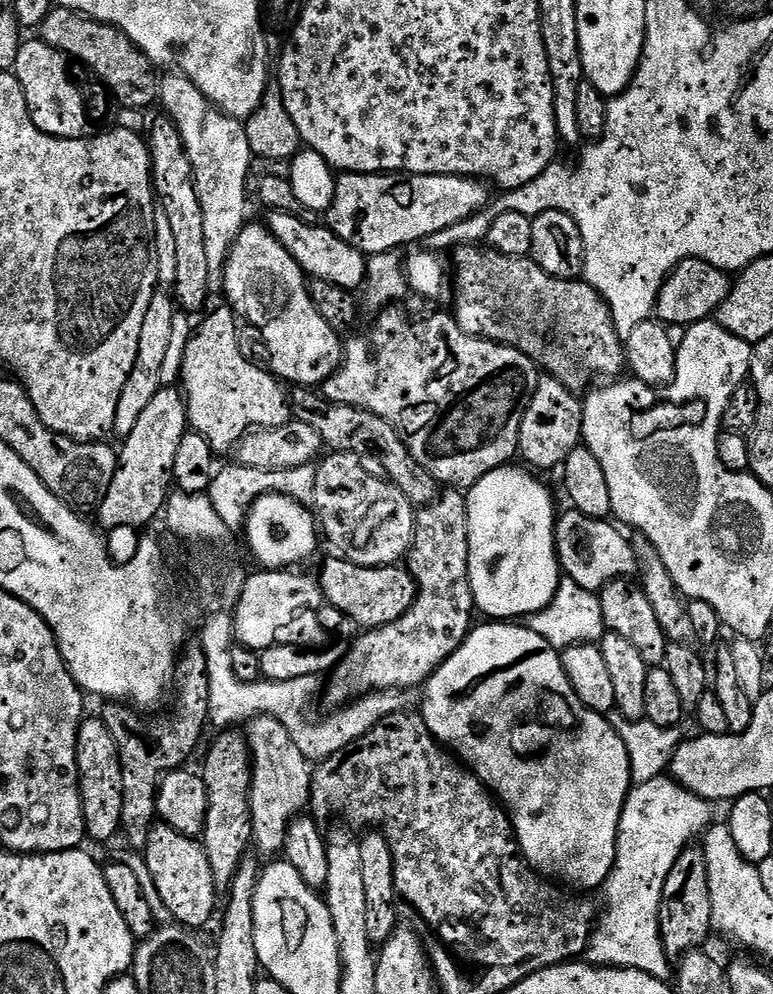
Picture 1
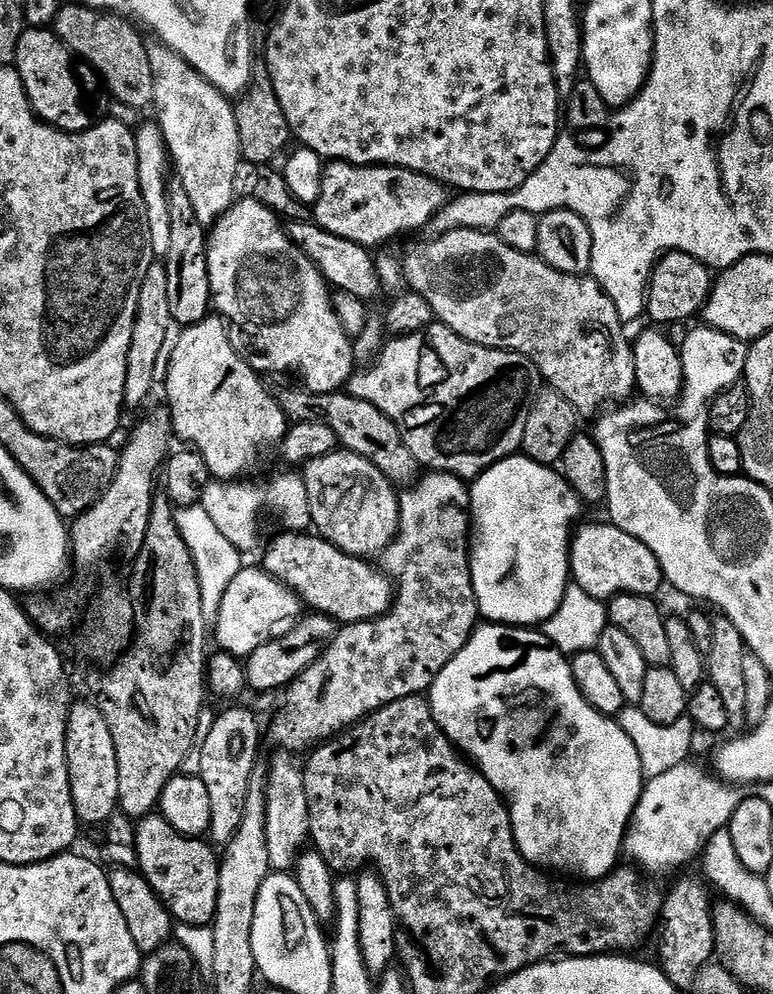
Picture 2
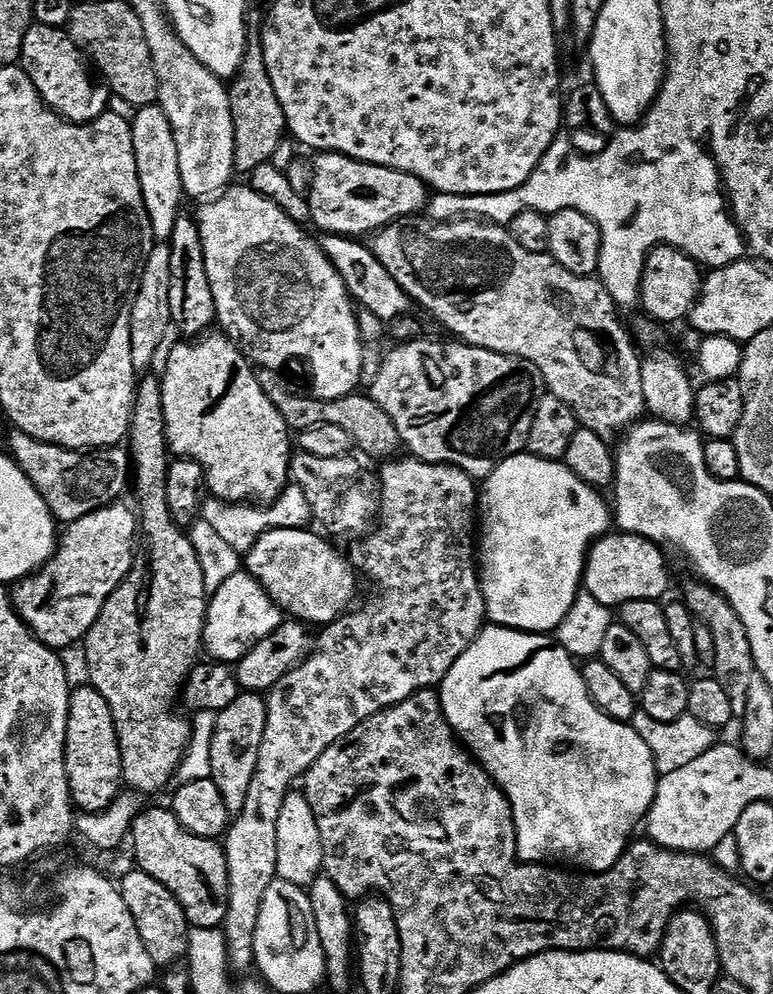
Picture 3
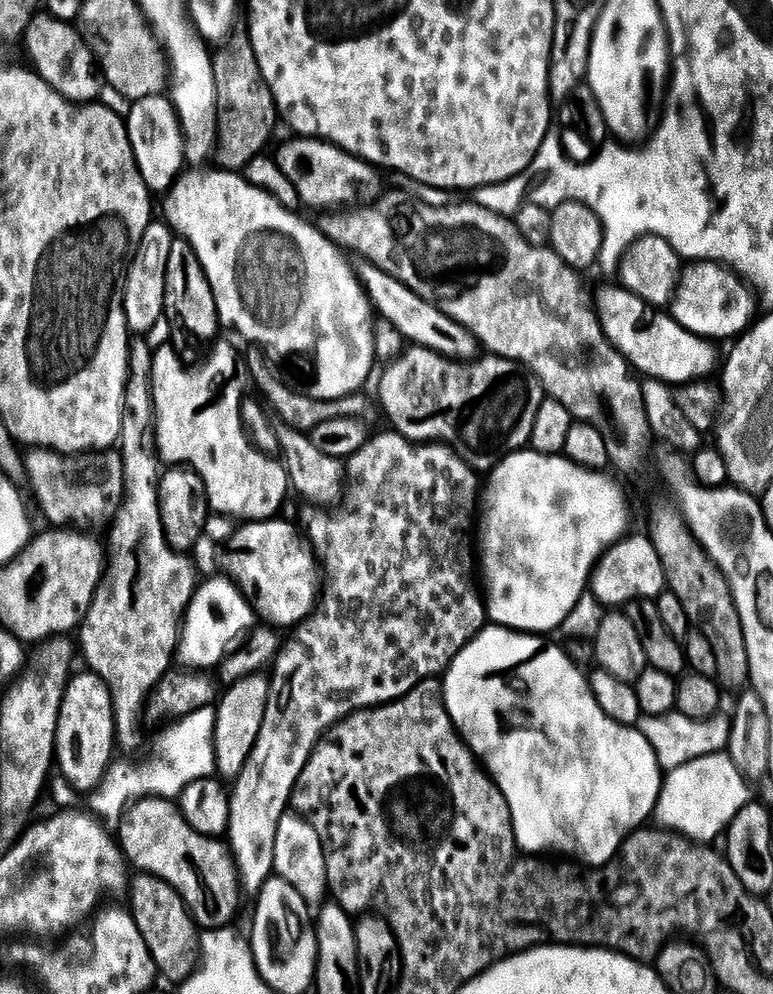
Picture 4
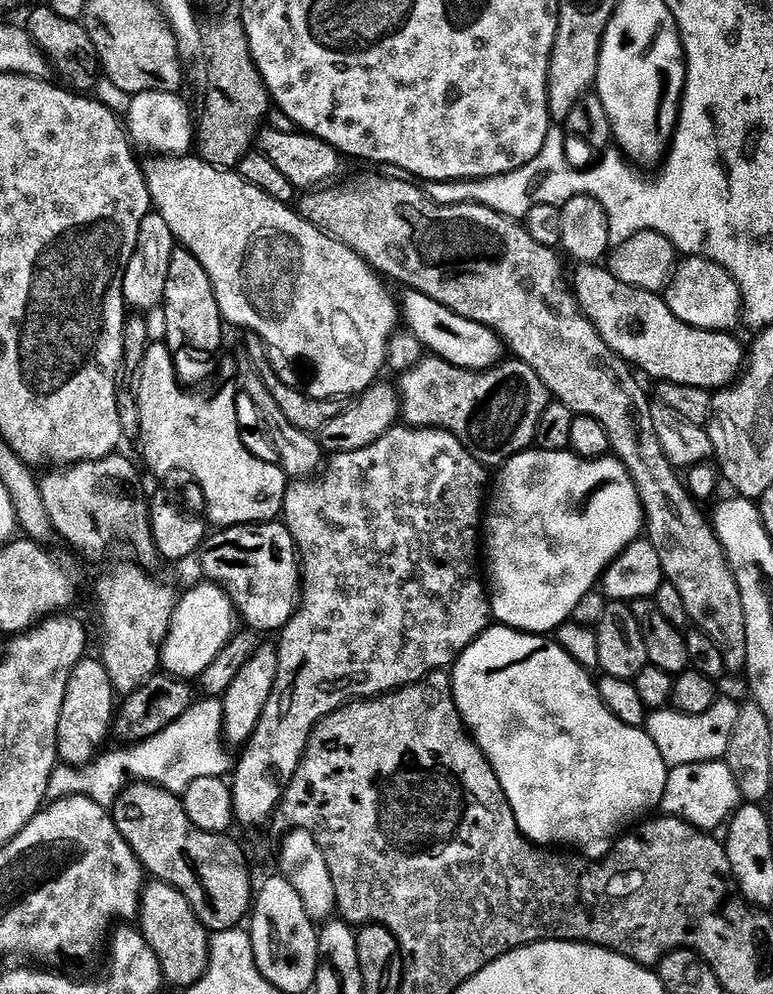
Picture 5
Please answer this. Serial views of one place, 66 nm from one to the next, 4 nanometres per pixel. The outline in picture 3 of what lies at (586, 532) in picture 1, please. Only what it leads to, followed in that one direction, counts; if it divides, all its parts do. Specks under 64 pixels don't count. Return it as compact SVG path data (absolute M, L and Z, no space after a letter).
M614 532L601 537L589 549L585 560L582 577L585 591L609 608L619 608L630 601L661 601L670 582L668 566L661 552L651 540L638 535Z

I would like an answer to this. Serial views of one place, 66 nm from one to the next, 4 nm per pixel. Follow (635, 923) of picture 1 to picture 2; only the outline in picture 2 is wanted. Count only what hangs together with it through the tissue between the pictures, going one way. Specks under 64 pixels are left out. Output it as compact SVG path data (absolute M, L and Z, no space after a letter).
M692 763L674 766L674 770L666 770L666 774L658 774L658 778L645 783L628 823L628 832L624 835L622 852L625 857L629 856L633 860L629 860L633 865L645 864L652 872L668 872L671 868L680 868L692 859L695 861L710 842L710 838L727 829L732 821L734 810L738 810L742 799L741 789L717 778L711 771L703 772L698 765Z

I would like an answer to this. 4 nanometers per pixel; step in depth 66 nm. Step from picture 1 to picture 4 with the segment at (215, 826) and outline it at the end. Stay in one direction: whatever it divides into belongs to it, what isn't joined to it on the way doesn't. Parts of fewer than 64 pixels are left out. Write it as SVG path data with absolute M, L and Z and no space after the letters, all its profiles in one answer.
M261 674L244 678L237 684L229 684L225 691L228 693L225 696L223 693L215 705L217 724L213 746L216 751L216 772L225 781L235 781L242 774L254 750L254 742L258 742L258 730L262 730L262 722L266 718L269 683L269 677Z

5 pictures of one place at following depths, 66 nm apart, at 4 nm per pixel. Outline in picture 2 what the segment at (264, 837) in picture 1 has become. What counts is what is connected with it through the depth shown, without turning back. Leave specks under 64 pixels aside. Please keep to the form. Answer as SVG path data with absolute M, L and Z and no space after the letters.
M279 754L272 760L272 769L266 772L266 851L270 854L272 872L284 874L295 869L296 859L309 843L308 799L301 765L295 764L293 757Z

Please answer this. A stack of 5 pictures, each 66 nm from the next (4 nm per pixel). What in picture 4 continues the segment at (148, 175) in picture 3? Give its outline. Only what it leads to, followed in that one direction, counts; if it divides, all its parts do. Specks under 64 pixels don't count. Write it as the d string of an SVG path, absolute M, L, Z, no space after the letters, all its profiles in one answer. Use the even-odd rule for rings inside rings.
M167 95L151 96L135 101L126 112L126 123L130 134L130 146L138 162L138 170L153 194L167 193L185 171L184 135L176 108ZM184 168L184 169L183 169Z

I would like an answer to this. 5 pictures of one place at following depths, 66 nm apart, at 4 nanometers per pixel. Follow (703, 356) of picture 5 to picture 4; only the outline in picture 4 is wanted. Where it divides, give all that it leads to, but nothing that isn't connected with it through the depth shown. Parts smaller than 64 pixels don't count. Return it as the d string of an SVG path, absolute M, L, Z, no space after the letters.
M604 288L594 303L608 340L641 377L662 380L669 386L683 386L697 378L711 377L708 375L715 368L717 371L717 345L713 341L686 331L667 311L653 308L627 288Z

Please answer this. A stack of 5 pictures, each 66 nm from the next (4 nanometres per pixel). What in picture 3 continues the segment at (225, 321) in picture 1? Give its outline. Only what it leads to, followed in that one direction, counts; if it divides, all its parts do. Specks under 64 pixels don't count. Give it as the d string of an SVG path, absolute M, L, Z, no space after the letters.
M205 335L199 342L179 342L172 348L162 377L162 406L166 410L168 448L173 452L173 457L196 460L198 466L202 466L207 491L215 499L232 504L255 502L260 506L271 505L290 483L293 437L292 440L288 437L288 423L282 414L278 414L274 402L266 398L256 377L257 369L248 357L227 336L212 335Z

